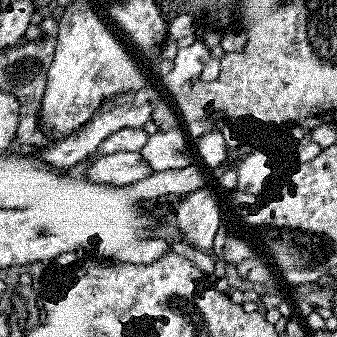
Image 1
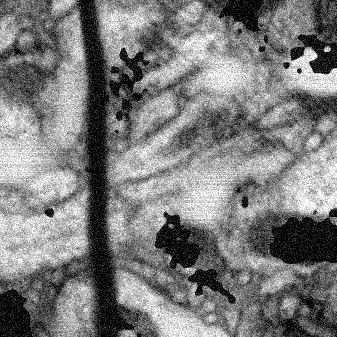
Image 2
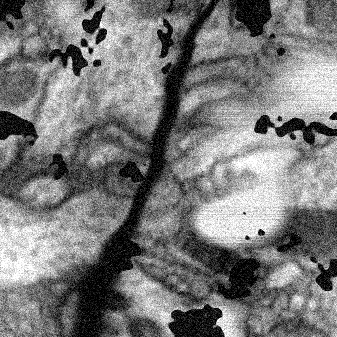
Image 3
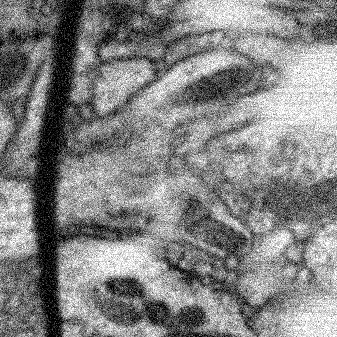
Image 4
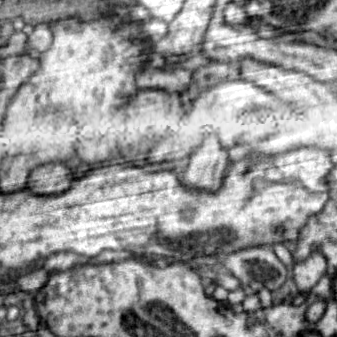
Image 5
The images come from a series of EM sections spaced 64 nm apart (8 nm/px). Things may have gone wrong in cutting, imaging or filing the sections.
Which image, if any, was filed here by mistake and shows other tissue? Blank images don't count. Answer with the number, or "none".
none

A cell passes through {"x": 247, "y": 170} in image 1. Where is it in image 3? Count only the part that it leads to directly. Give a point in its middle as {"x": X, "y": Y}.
{"x": 261, "y": 170}

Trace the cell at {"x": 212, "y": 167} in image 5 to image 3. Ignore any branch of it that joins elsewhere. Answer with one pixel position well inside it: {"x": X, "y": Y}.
{"x": 168, "y": 192}

